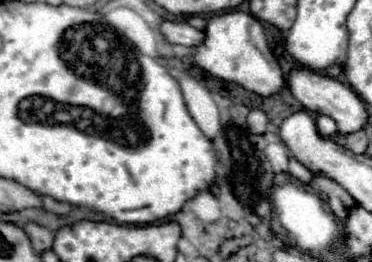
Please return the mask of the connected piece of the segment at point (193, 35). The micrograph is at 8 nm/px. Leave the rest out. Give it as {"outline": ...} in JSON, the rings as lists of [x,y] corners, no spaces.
{"outline":[[[166,20],[160,26],[160,30],[170,44],[180,44],[180,46],[186,46],[186,48],[200,46],[206,40],[206,34],[202,30],[192,28],[190,24],[176,24],[176,22]]]}

